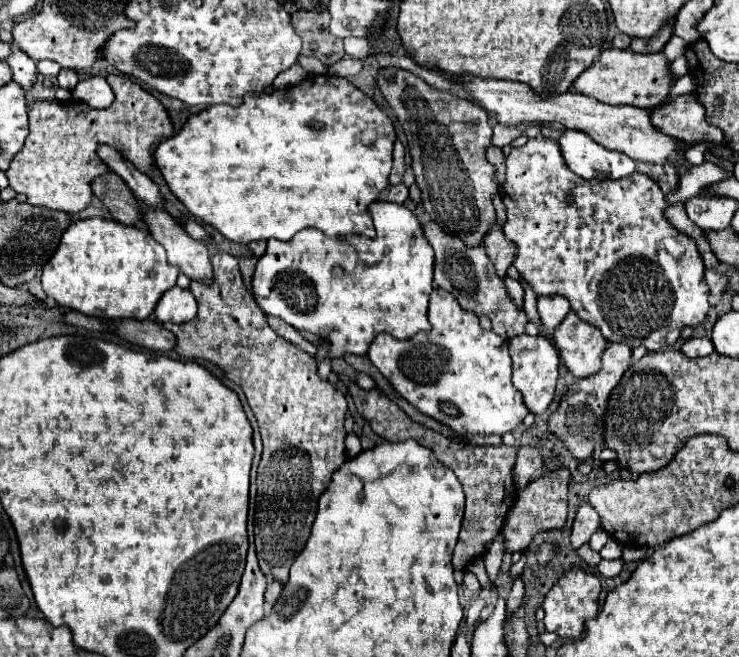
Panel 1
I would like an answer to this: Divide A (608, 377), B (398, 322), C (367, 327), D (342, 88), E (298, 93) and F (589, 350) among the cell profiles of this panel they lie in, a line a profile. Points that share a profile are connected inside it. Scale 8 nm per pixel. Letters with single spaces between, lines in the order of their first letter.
A
B C
D E
F

